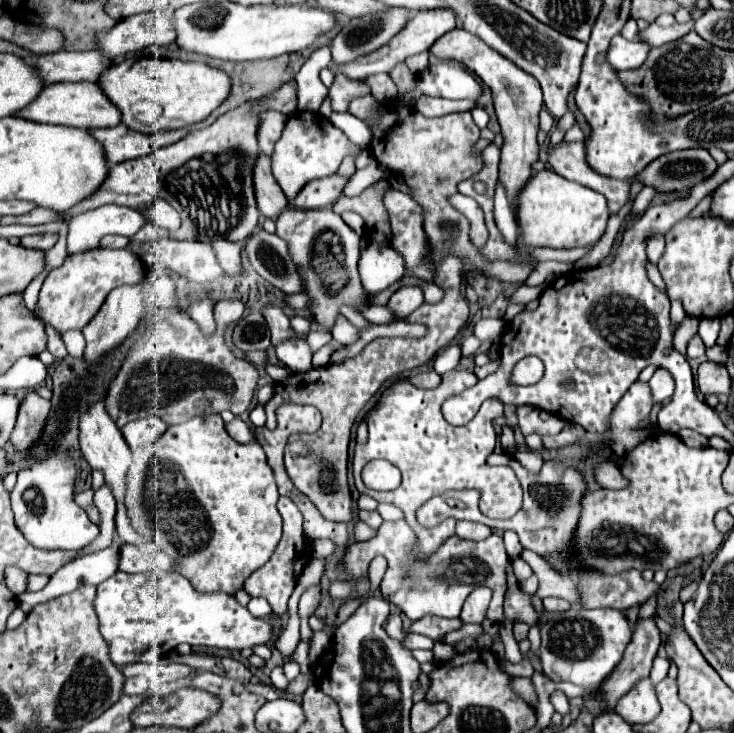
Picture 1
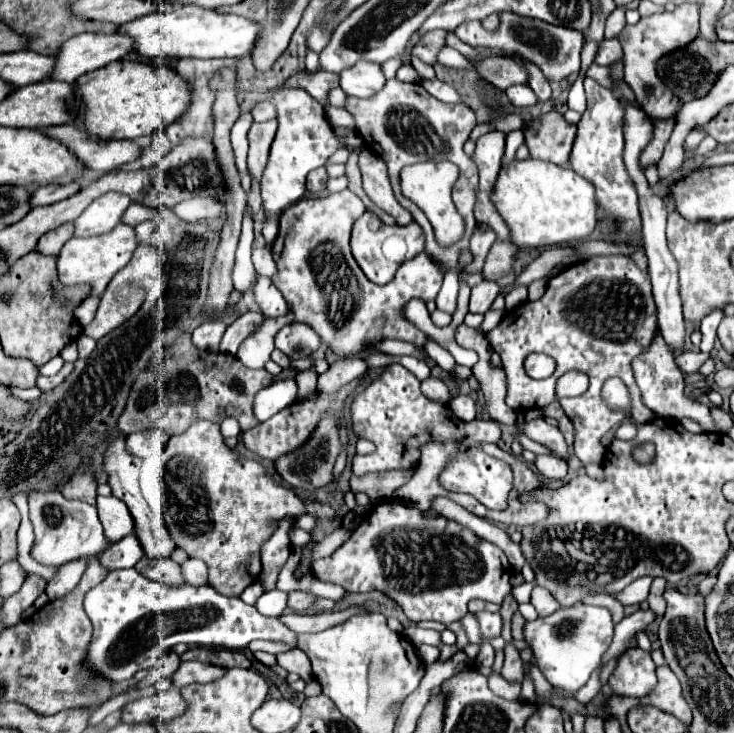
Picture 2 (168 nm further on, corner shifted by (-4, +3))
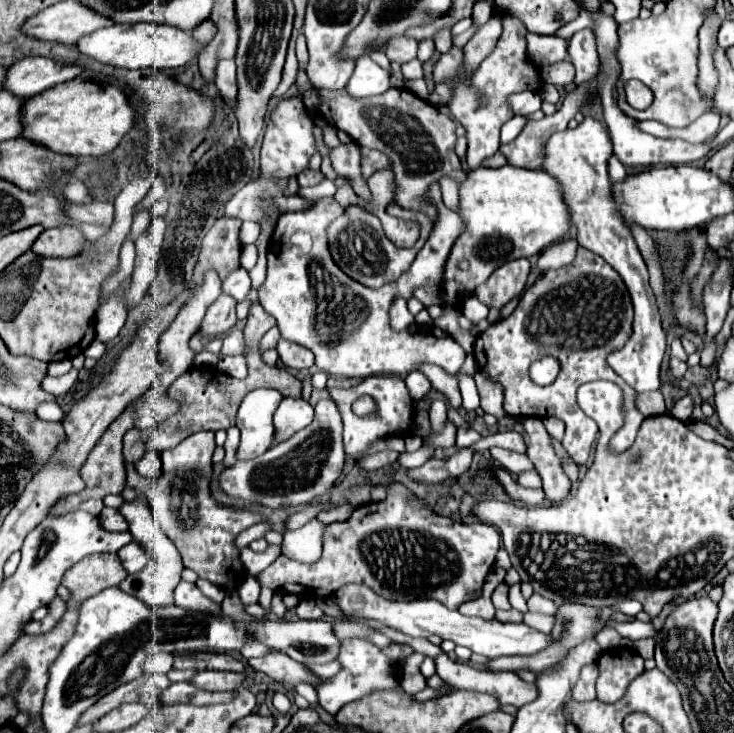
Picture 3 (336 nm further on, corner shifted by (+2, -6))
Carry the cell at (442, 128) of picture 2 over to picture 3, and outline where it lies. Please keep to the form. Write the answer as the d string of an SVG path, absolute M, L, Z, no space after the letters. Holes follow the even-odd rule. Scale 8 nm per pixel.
M389 88L385 94L363 100L351 98L345 90L319 90L319 94L319 114L327 124L347 132L355 144L379 150L391 160L389 170L395 174L393 202L405 210L419 210L427 214L431 224L435 224L437 208L427 198L431 184L439 182L443 176L453 178L457 184L467 178L467 172L455 154L457 124L407 88Z

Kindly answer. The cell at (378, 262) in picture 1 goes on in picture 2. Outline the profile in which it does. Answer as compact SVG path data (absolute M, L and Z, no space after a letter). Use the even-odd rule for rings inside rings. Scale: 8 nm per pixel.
M365 211L355 223L353 223L353 233L351 233L351 253L363 273L367 275L369 281L377 285L389 283L397 269L403 265L403 261L413 259L417 253L425 249L425 235L423 229L417 225L417 221L411 221L407 227L391 227L385 225L375 213Z

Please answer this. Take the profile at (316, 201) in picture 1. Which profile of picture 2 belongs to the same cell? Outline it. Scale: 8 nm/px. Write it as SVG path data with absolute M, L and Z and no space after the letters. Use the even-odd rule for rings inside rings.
M325 167L315 169L307 177L307 191L311 195L321 195L325 191L325 183L327 183L327 171L325 171Z

